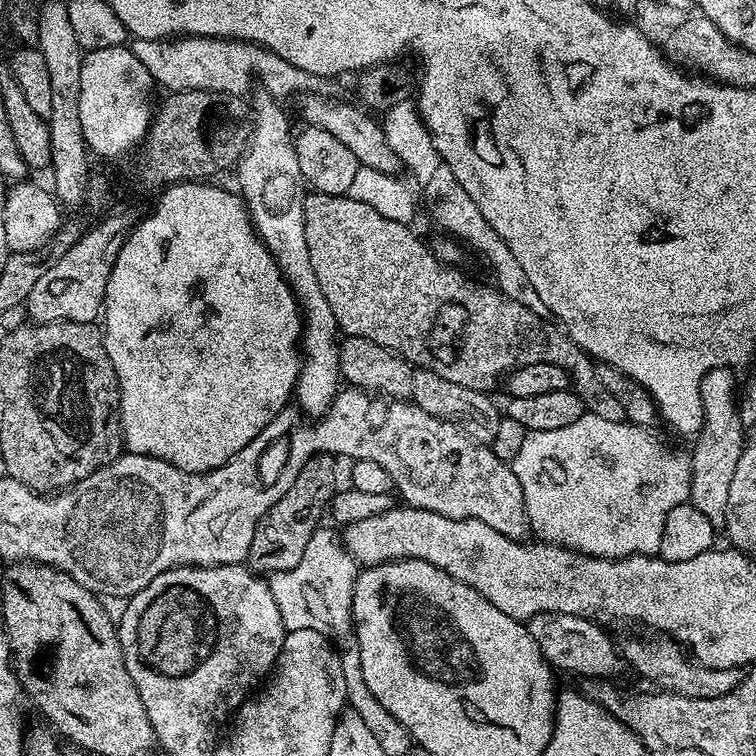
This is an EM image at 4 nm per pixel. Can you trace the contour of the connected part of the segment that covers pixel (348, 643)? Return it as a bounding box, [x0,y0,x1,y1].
[268,526,390,733]

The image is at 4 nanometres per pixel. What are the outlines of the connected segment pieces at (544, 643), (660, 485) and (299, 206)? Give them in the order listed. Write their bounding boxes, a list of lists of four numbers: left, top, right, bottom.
[[526,612,622,678],[510,411,692,560],[234,90,342,418]]

